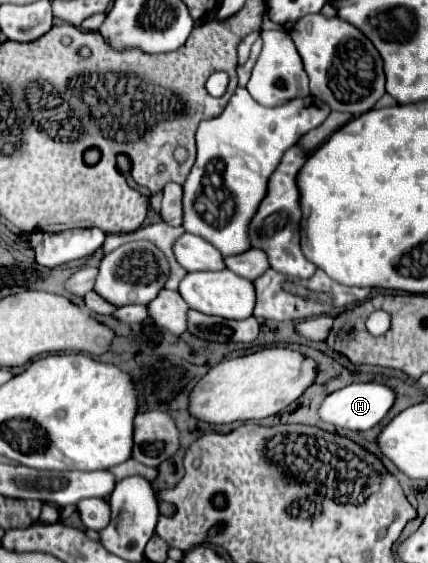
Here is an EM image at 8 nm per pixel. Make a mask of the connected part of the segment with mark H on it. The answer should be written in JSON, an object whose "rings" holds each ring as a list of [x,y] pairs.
{"rings":[[[352,383],[348,387],[342,387],[342,389],[326,395],[318,409],[318,417],[320,417],[320,421],[330,423],[340,429],[366,431],[384,419],[384,415],[392,407],[392,403],[394,403],[394,391],[390,387],[380,385],[380,383]]]}

